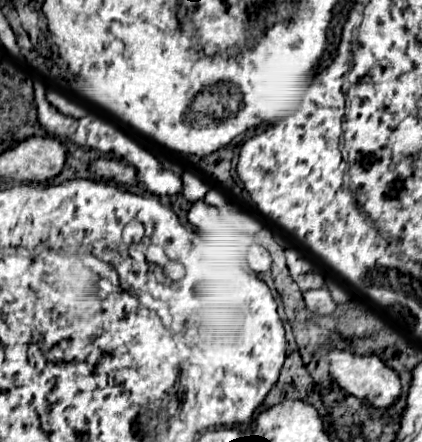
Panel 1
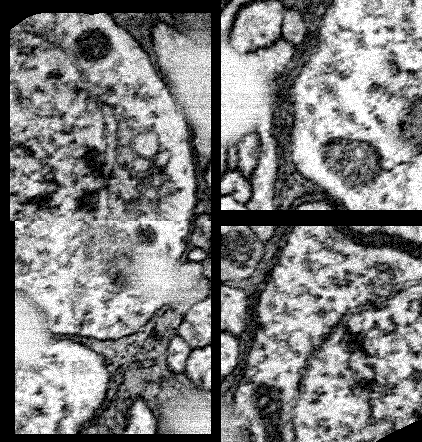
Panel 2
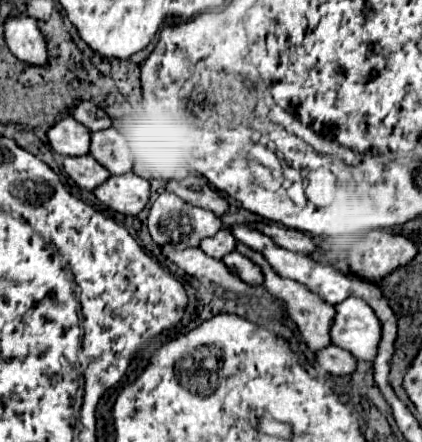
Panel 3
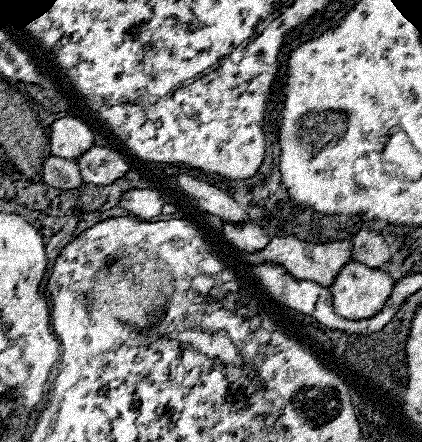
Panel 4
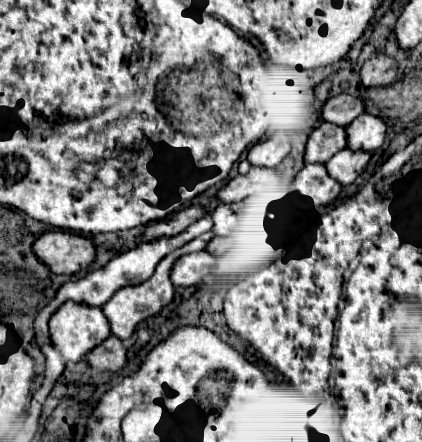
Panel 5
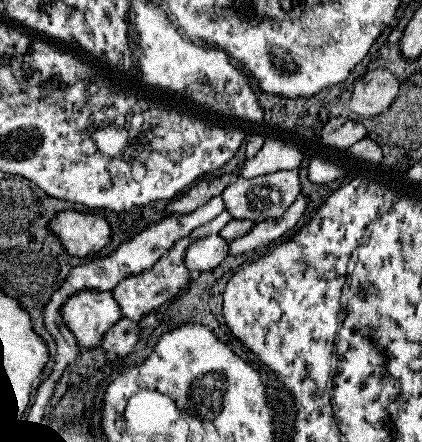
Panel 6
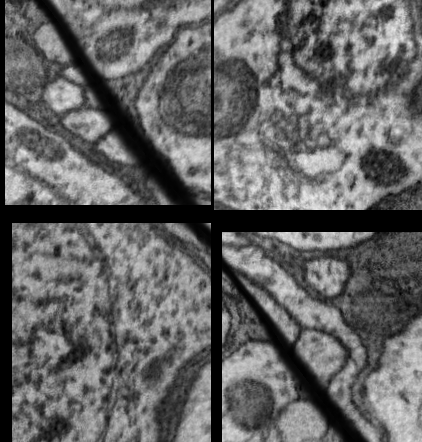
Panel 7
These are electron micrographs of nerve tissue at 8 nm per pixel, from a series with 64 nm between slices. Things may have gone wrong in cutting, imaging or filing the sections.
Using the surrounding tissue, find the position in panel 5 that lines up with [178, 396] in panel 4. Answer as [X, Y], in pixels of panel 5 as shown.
[89, 77]

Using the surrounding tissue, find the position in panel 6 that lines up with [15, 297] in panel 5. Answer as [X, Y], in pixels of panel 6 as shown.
[20, 281]

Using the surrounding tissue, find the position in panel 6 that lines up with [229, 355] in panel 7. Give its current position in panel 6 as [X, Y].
[219, 347]

